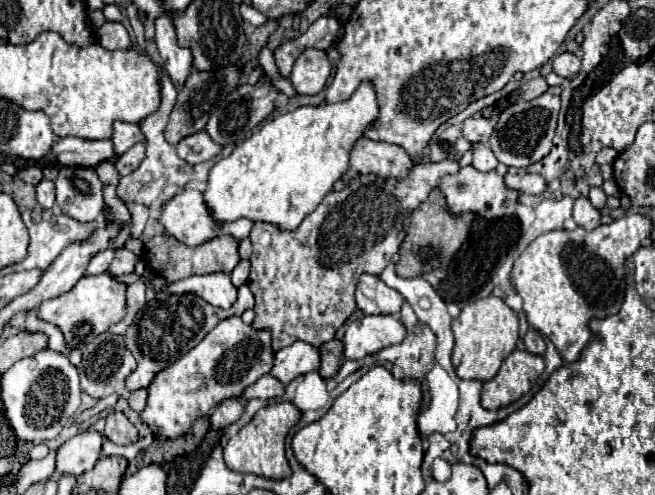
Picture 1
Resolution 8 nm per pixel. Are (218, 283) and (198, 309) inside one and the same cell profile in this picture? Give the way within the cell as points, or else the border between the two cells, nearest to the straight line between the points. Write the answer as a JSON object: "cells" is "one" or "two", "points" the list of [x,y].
{"cells":"two","points":[[168,295],[194,293],[212,304],[212,306],[228,309],[236,302],[238,289]]}

